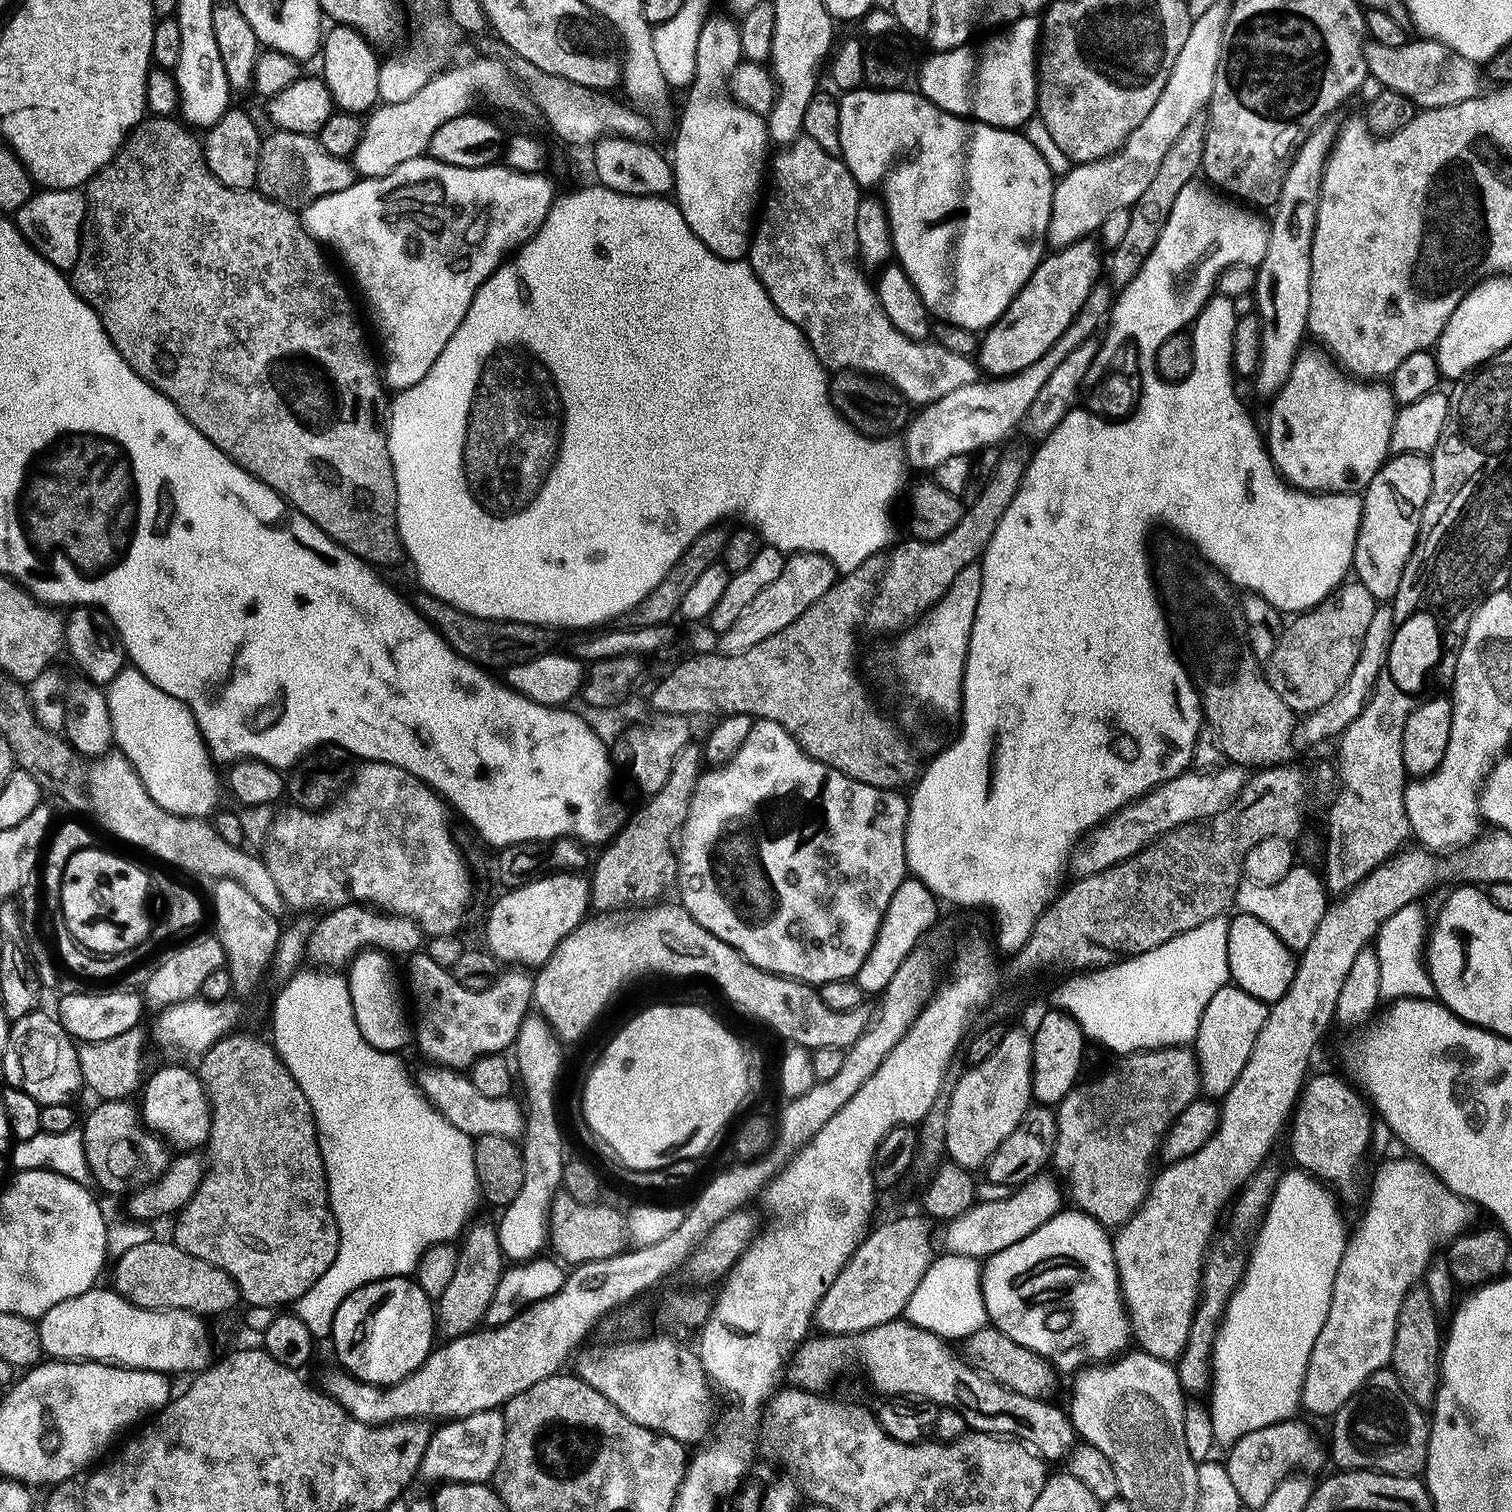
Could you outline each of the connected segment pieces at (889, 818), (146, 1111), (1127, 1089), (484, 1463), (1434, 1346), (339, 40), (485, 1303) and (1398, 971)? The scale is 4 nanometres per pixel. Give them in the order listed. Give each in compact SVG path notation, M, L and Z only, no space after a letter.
M757 719L742 750L726 763L713 767L704 777L695 781L692 798L688 801L688 817L678 836L678 889L684 908L710 934L722 938L734 950L741 952L749 962L777 976L789 976L791 980L802 980L805 984L819 986L835 980L855 977L866 962L874 938L880 929L882 918L894 898L894 890L909 875L908 855L904 831L908 828L909 801L900 797L896 790L884 790L852 780L838 770L827 768L822 762L810 758L802 751L792 736L778 722Z
M172 1064L160 1067L142 1084L144 1097L138 1100L138 1112L142 1123L150 1132L155 1132L164 1144L176 1150L196 1150L207 1145L210 1126L212 1125L212 1108L208 1105L208 1095L199 1075L184 1066Z
M1177 1046L1175 1048L1150 1048L1146 1052L1130 1052L1127 1053L1109 1072L1101 1074L1097 1080L1092 1080L1089 1084L1085 1082L1077 1083L1076 1087L1070 1090L1070 1094L1066 1094L1066 1098L1062 1098L1060 1104L1055 1105L1056 1114L1056 1137L1054 1138L1054 1146L1050 1157L1051 1167L1054 1169L1055 1175L1061 1181L1068 1183L1068 1192L1072 1195L1072 1200L1079 1211L1085 1212L1090 1218L1097 1220L1105 1230L1115 1230L1123 1226L1123 1224L1139 1210L1141 1204L1144 1203L1145 1196L1148 1195L1150 1187L1150 1175L1148 1171L1152 1168L1152 1156L1157 1155L1158 1149L1168 1134L1170 1127L1178 1118L1178 1114L1182 1114L1182 1110L1186 1110L1186 1106L1190 1106L1192 1101L1197 1099L1198 1093L1201 1091L1200 1086L1200 1070L1197 1064L1196 1053L1191 1047Z
M499 1411L479 1412L464 1416L461 1420L441 1423L435 1429L426 1446L426 1454L420 1463L419 1479L436 1480L435 1482L488 1482L495 1477L500 1459L504 1457L504 1417Z
M1409 1288L1402 1306L1398 1310L1398 1322L1394 1330L1392 1351L1392 1372L1398 1378L1402 1390L1419 1408L1431 1409L1436 1402L1436 1391L1440 1385L1440 1350L1442 1347L1442 1326L1436 1322L1438 1313L1430 1302L1427 1288Z
M336 24L327 29L322 40L322 57L324 56L324 72L322 78L332 95L332 103L341 112L368 114L377 107L380 99L378 92L378 76L381 57L376 57L372 49L373 41L363 32L352 28L349 24Z
M491 1223L474 1224L463 1233L459 1241L458 1267L455 1268L450 1283L446 1285L446 1291L438 1297L438 1328L448 1338L467 1336L481 1327L500 1276L506 1269L506 1260L501 1255L496 1236L497 1229Z
M1417 902L1402 906L1402 910L1386 917L1374 937L1381 982L1380 994L1385 1001L1406 998L1427 1000L1436 996L1426 963L1426 933L1430 928L1430 916L1424 913L1422 905Z

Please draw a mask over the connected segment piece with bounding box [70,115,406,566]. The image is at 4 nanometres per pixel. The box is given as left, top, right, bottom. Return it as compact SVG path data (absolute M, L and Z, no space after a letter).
M149 115L147 118L140 121L135 128L128 134L128 139L120 146L115 158L107 164L105 168L99 168L92 175L92 179L86 185L86 199L88 209L84 215L84 226L80 229L80 253L76 259L76 265L70 269L70 283L79 296L95 310L97 316L100 317L104 333L110 338L112 345L118 350L118 354L122 354L122 358L130 367L135 370L147 384L152 384L160 390L160 393L166 398L170 398L170 402L174 402L174 406L178 406L178 410L183 414L198 431L205 436L210 442L214 442L214 446L218 450L222 450L222 454L226 454L238 466L242 466L242 470L252 473L257 476L266 486L270 486L288 501L289 505L295 511L300 512L306 518L310 518L310 522L314 522L319 528L327 534L331 540L337 540L343 548L348 548L356 556L362 560L367 560L373 566L381 566L380 564L396 564L401 559L405 559L406 553L404 550L404 541L400 538L400 526L396 522L396 486L395 472L392 469L392 459L388 453L388 434L385 425L380 424L380 403L384 400L384 392L386 393L385 385L382 383L382 372L372 361L372 352L368 349L368 344L364 341L364 328L360 325L360 320L356 317L356 308L352 305L352 300L348 297L348 292L344 289L344 284L340 281L340 276L334 269L328 265L328 260L324 257L325 249L320 241L314 239L308 231L305 230L301 217L295 216L293 209L287 204L280 204L277 200L271 200L268 196L263 196L258 190L245 190L242 188L231 188L230 186L222 186L222 182L218 182L218 178L214 178L214 174L210 174L210 166L206 166L206 158L204 157L204 145L199 139L196 140L191 136L193 133L179 119L172 116L157 116Z

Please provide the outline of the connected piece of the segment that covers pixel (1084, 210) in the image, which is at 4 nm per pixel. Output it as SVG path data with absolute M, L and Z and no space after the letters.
M1212 2L1200 14L1198 12L1162 94L1146 118L1128 135L1123 147L1106 159L1073 165L1066 175L1059 177L1053 185L1050 222L1047 224L1046 244L1049 249L1056 251L1093 235L1111 212L1131 209L1144 194L1170 146L1186 124L1207 107L1212 97L1228 18L1227 3Z

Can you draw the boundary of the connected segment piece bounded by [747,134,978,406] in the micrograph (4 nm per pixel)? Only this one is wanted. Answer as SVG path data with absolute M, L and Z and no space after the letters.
M803 134L797 136L792 143L783 145L777 152L780 153L777 156L775 153L770 160L766 199L750 240L747 259L754 274L762 282L770 302L774 302L776 309L785 318L794 322L794 326L808 340L812 352L825 369L863 372L865 376L879 378L895 388L912 406L932 404L952 390L976 382L978 368L973 361L971 364L966 357L959 356L940 344L911 340L890 322L890 318L886 318L886 310L882 310L875 287L860 267L855 218L862 199L862 189L843 159L826 154L826 150L822 150L822 146L814 142L814 138Z

